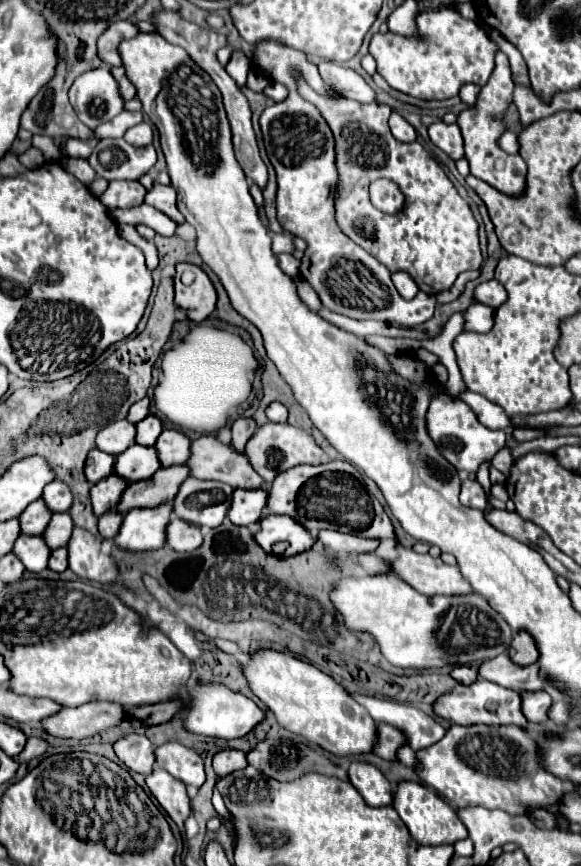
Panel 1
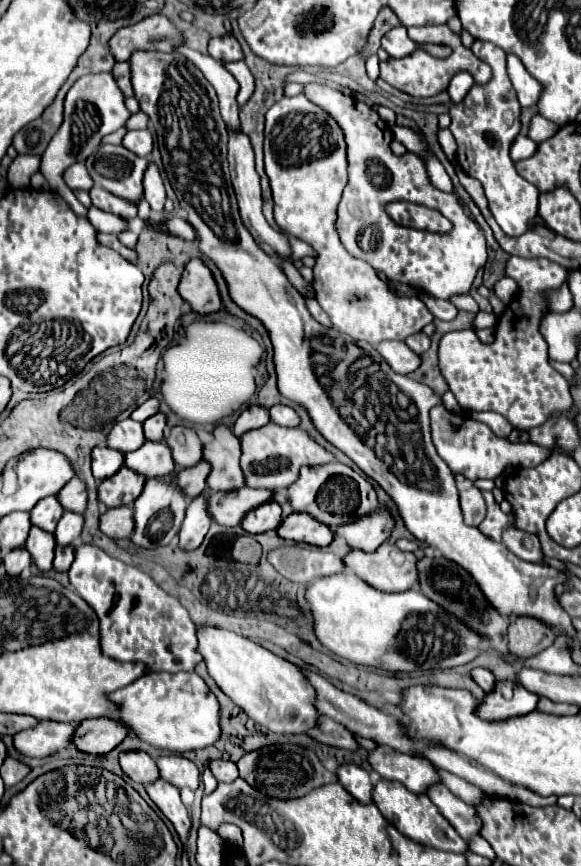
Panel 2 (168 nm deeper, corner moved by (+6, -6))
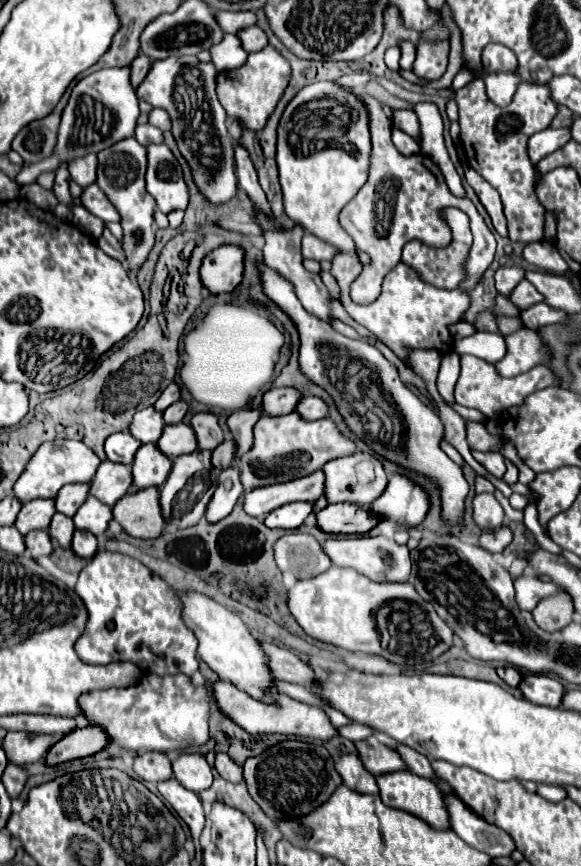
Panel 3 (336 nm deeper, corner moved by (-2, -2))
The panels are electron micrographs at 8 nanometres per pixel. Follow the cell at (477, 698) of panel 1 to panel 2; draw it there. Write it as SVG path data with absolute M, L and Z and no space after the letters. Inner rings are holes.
M506 679L506 681L498 681L494 691L482 699L478 713L480 713L480 717L490 719L490 721L526 715L536 709L538 699L540 697L536 693L522 689L522 685L518 681Z

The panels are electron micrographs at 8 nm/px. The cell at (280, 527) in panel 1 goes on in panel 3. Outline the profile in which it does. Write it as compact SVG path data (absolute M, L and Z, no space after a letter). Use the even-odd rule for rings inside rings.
M328 505L316 513L316 525L326 533L360 535L370 531L376 523L376 515L362 511L358 505Z

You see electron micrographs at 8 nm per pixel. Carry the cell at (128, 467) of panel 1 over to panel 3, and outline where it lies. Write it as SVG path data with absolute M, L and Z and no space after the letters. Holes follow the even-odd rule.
M184 423L166 425L160 439L156 441L156 447L160 453L164 453L170 459L192 453L196 449L196 439L192 437L192 427L184 425Z

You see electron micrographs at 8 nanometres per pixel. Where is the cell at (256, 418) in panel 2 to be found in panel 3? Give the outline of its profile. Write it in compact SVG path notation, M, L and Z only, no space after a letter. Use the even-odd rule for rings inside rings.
M268 389L262 399L262 415L266 417L278 417L288 415L294 411L296 401L302 395L296 389Z

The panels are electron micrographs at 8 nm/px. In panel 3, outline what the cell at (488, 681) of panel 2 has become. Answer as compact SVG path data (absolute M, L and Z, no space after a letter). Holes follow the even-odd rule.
M498 667L496 673L498 673L498 677L500 677L506 685L510 685L510 687L518 687L520 677L522 677L514 667Z

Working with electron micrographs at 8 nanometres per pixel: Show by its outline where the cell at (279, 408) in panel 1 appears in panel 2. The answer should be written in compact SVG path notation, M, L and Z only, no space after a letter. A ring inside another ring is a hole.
M274 405L274 407L270 407L270 417L272 417L274 423L278 423L282 427L298 427L300 425L300 417L288 405Z

